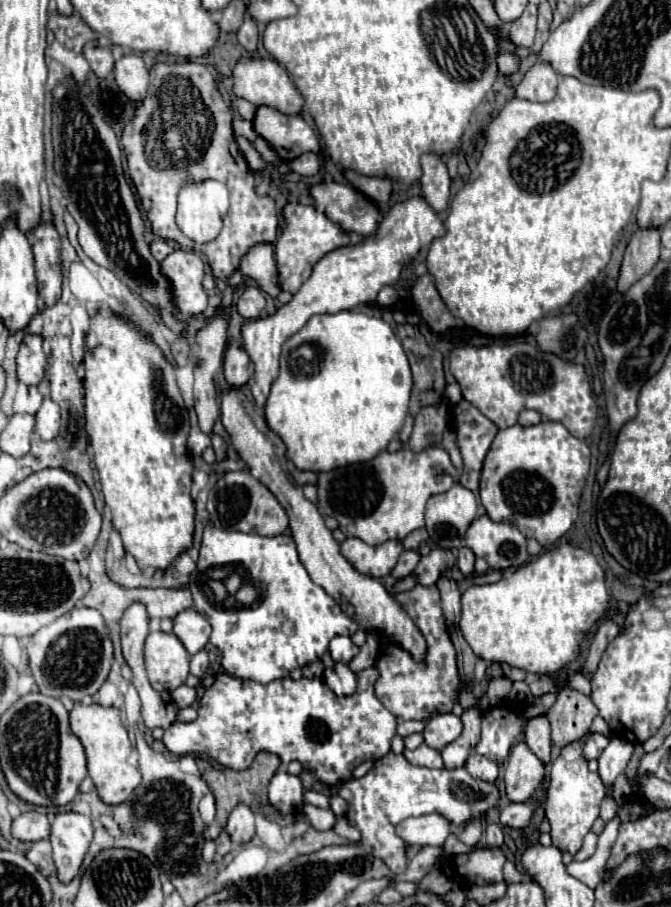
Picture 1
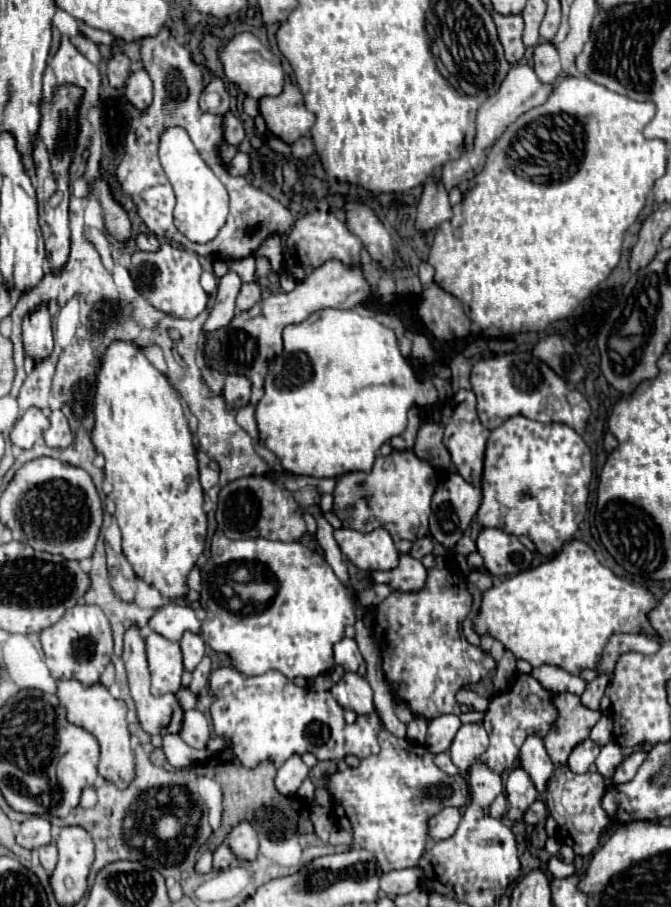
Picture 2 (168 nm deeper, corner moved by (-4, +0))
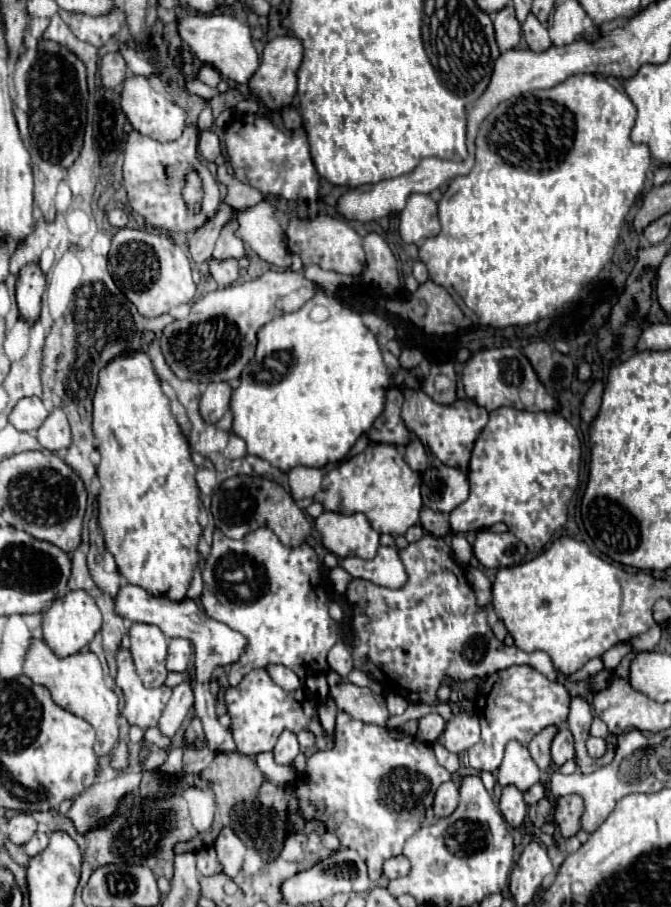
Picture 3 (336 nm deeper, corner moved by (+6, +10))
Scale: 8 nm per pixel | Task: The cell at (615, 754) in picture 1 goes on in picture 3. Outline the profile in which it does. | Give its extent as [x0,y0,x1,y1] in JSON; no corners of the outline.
[587,737,607,759]

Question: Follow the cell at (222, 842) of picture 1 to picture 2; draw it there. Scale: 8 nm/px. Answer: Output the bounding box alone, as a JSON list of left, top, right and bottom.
[213,841,235,871]

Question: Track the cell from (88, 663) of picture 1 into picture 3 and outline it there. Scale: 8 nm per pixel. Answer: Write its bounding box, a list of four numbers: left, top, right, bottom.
[41,591,101,657]

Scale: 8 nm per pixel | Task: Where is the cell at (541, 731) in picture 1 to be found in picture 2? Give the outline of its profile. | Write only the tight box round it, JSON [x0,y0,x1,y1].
[519,735,555,793]

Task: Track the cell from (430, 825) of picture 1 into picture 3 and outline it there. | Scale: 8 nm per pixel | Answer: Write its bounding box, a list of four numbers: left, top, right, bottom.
[433,781,459,817]

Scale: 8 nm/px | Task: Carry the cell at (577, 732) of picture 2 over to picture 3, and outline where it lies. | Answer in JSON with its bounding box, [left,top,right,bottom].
[527,725,559,771]

